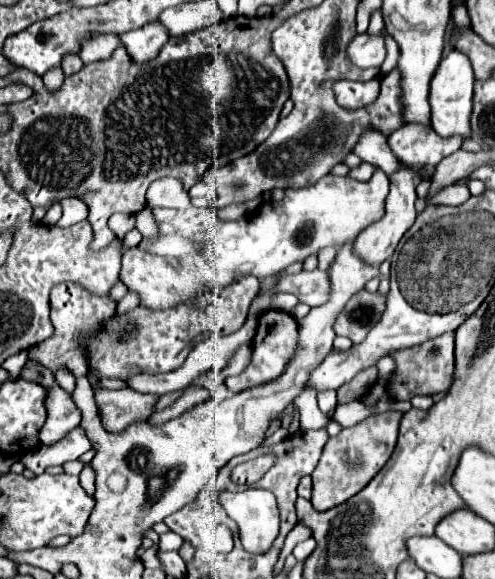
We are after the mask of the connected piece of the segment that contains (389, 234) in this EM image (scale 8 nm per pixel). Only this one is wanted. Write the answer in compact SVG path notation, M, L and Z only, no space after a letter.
M406 166L406 168L400 168L398 172L394 172L390 176L390 194L386 198L386 212L380 220L372 222L368 228L364 228L356 240L354 240L354 252L368 264L380 264L384 260L388 260L400 238L406 234L406 230L414 224L416 220L416 182L418 182L418 172L420 172L422 166Z

